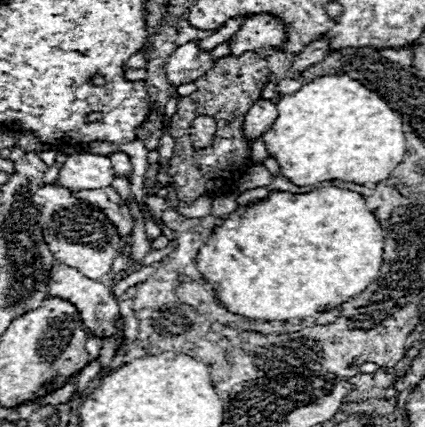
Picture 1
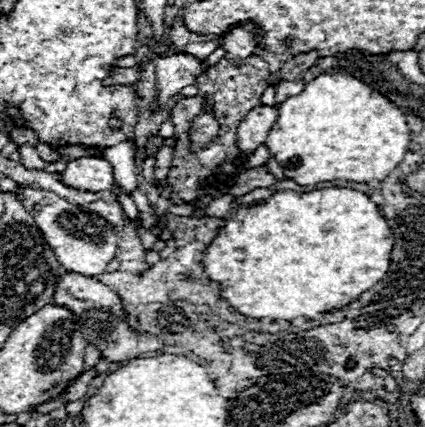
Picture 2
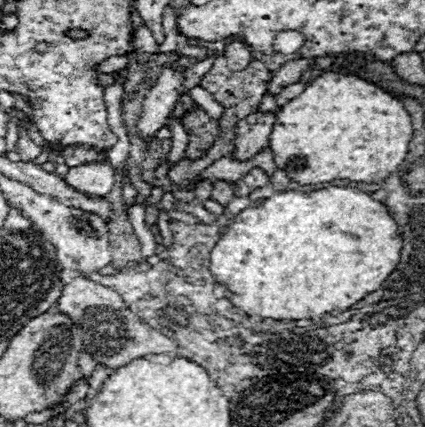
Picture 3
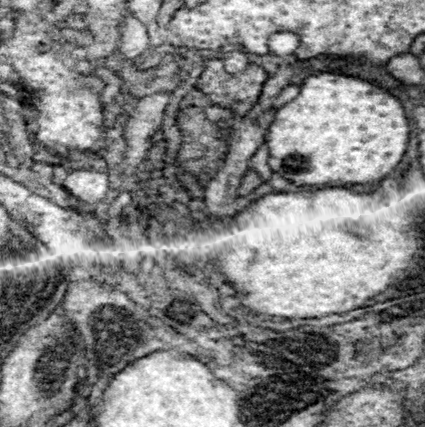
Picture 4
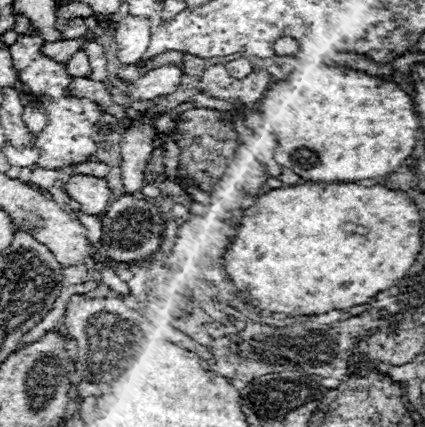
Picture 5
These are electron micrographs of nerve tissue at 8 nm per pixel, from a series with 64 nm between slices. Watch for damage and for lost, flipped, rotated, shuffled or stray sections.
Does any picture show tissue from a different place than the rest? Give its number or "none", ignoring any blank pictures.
none

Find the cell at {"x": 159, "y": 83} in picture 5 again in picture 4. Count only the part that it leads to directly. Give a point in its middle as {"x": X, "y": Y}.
{"x": 167, "y": 67}

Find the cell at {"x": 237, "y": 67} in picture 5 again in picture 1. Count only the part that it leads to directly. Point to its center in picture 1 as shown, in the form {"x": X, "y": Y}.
{"x": 259, "y": 32}

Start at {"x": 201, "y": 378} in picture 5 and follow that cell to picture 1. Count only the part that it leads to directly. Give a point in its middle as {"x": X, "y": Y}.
{"x": 158, "y": 418}

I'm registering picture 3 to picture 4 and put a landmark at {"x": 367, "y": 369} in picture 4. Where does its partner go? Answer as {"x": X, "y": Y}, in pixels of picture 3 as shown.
{"x": 362, "y": 370}

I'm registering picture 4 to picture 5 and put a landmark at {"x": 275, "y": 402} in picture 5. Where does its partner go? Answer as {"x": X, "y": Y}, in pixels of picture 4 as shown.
{"x": 277, "y": 405}

